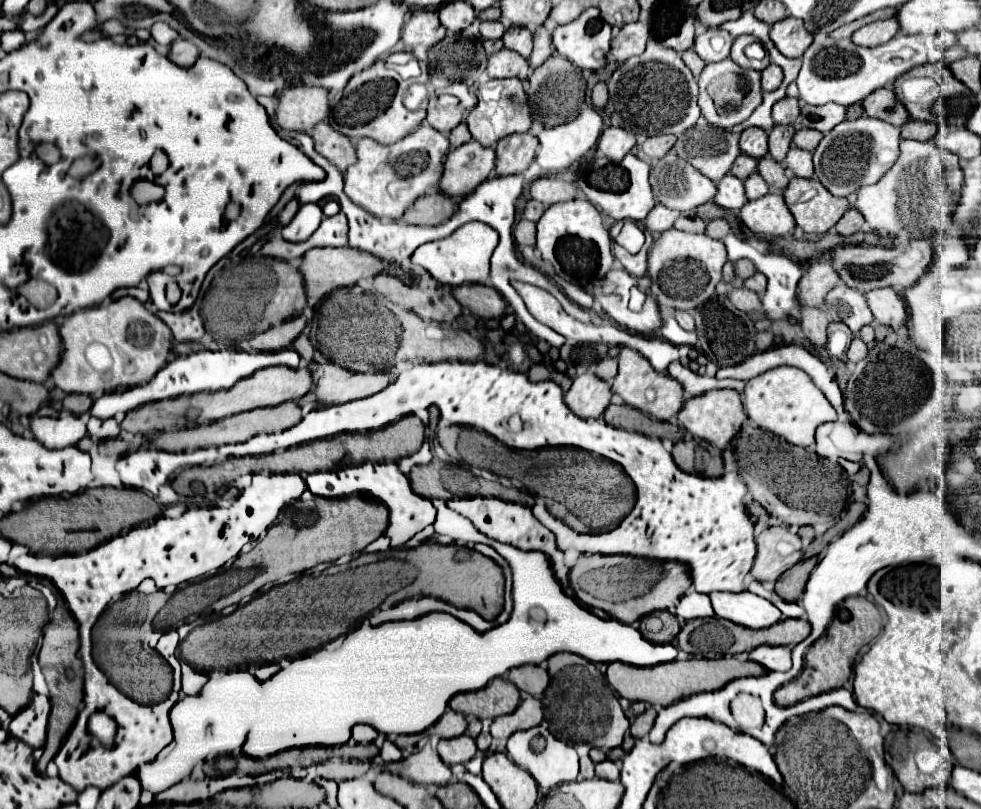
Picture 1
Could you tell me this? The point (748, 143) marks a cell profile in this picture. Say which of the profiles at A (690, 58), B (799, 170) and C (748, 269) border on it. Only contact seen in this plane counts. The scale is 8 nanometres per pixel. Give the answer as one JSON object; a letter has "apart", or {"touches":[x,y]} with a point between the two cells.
{"A":"apart","B":"apart","C":"apart"}

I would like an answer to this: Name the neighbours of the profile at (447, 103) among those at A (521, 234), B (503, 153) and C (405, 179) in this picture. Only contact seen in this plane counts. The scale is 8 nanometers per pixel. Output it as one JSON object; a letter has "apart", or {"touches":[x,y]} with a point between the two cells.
{"A":"apart","B":"apart","C":{"touches":[435,128]}}

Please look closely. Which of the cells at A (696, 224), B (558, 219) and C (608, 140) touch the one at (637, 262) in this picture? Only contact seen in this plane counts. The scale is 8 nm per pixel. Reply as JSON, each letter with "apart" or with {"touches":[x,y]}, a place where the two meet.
{"A":"apart","B":{"touches":[611,250]},"C":"apart"}

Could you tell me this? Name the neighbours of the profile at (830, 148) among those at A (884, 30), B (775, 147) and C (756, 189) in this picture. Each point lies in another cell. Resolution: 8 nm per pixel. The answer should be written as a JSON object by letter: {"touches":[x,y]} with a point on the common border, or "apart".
{"A":"apart","B":"apart","C":"apart"}

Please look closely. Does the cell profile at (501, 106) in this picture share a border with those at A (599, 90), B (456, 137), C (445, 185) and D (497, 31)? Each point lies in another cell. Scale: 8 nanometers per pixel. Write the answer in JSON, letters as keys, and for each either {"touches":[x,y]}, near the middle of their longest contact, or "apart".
{"A":"apart","B":{"touches":[468,128]},"C":{"touches":[486,146]},"D":"apart"}

